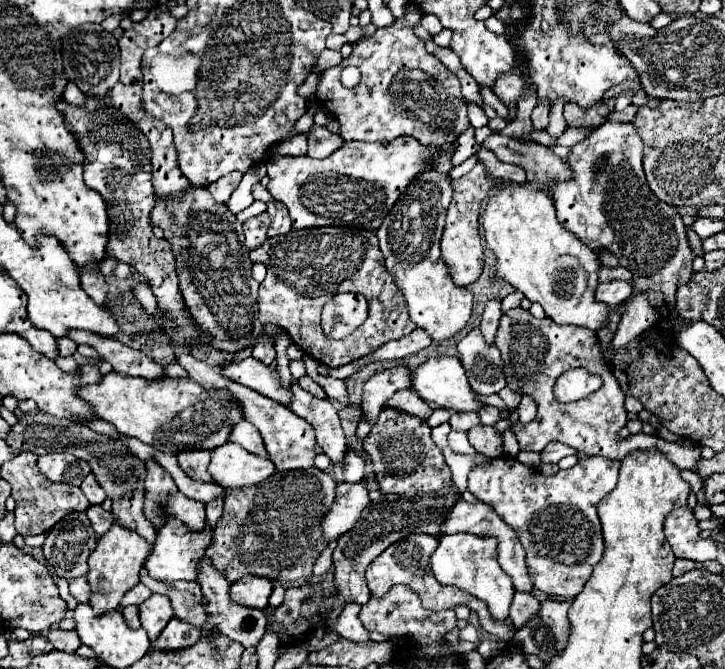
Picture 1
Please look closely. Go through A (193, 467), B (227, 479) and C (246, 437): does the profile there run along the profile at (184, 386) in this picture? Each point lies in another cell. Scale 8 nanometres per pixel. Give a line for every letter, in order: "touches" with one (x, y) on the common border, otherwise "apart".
A: touches (193, 449)
B: touches (220, 446)
C: touches (232, 428)

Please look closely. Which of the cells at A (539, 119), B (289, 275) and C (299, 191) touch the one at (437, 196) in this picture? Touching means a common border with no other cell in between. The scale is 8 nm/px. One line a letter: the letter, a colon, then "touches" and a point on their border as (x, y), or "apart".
A: apart
B: touches (394, 281)
C: touches (404, 191)

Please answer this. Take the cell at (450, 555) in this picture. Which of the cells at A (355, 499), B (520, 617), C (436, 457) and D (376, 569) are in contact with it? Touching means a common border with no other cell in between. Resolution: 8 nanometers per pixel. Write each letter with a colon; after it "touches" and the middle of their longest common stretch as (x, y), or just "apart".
A: apart
B: touches (510, 603)
C: apart
D: touches (460, 588)

